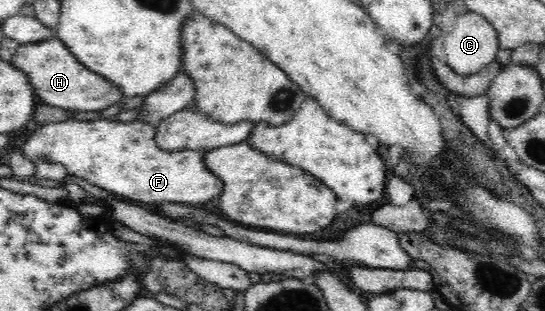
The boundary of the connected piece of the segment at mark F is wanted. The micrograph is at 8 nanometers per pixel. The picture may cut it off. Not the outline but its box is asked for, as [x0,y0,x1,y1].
[19,117,222,203]

